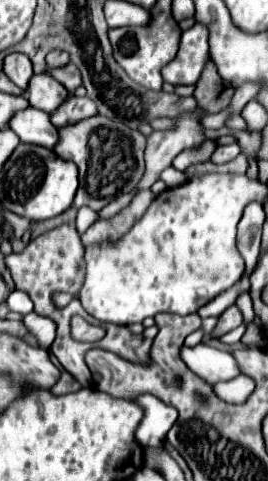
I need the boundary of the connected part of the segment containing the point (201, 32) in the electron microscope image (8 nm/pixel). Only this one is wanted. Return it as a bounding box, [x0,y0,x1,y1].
[163,23,209,85]

